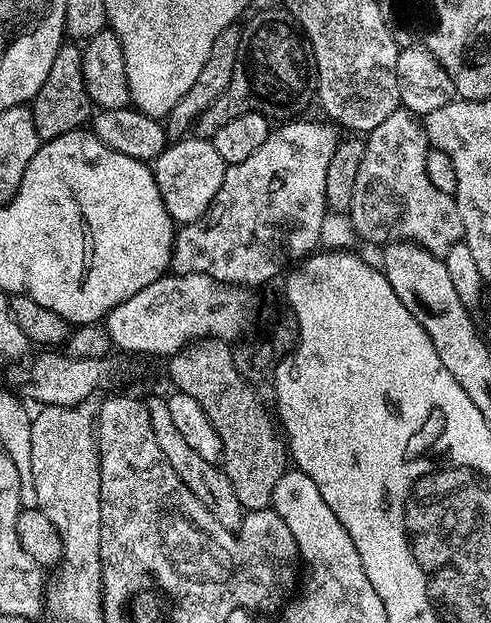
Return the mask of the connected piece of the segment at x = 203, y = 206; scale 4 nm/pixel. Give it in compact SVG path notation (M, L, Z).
M185 138L169 143L161 156L154 161L154 171L162 202L177 225L193 224L208 213L218 190L222 186L224 159L214 150L211 140Z

